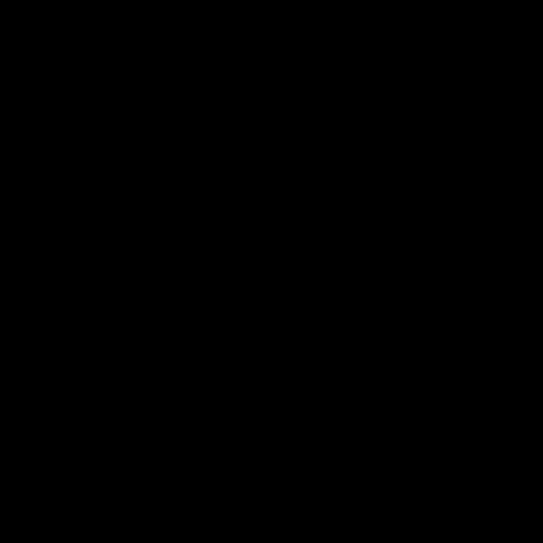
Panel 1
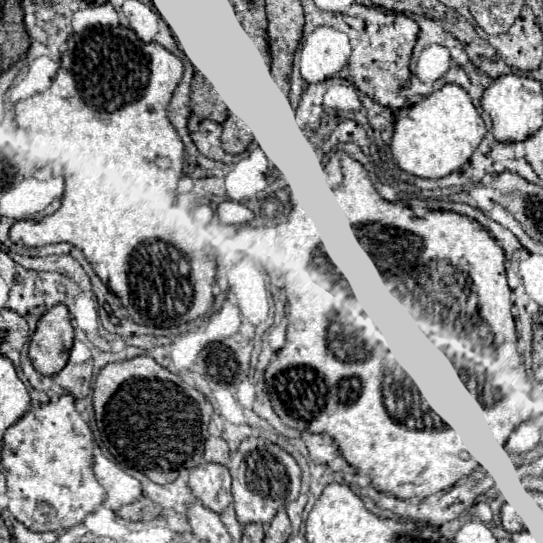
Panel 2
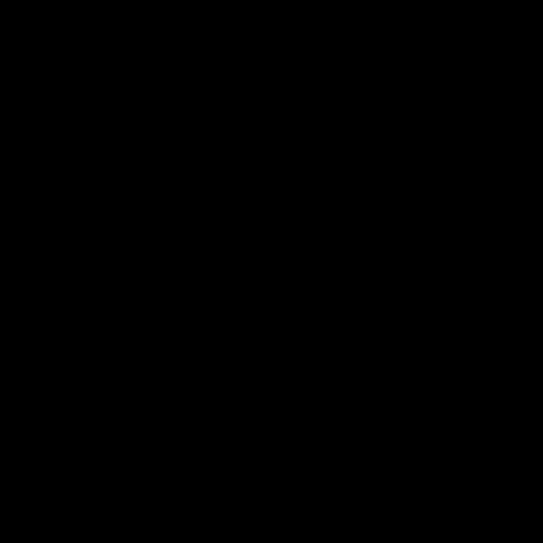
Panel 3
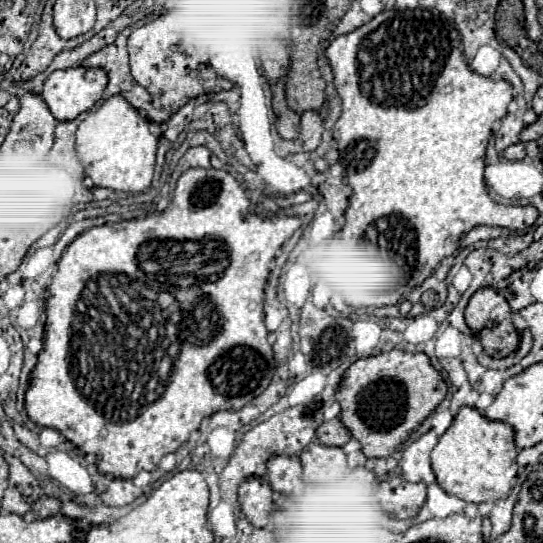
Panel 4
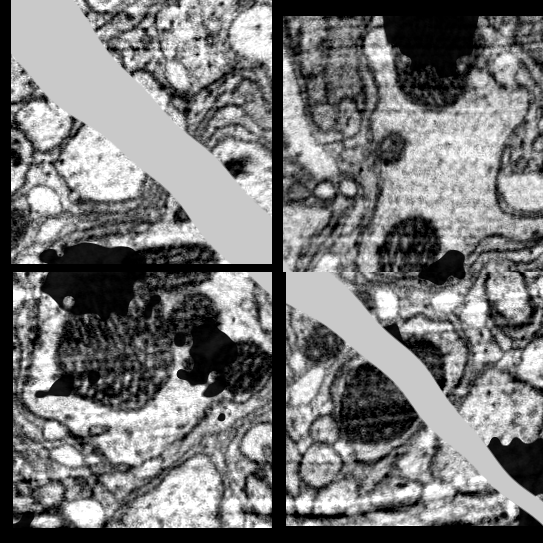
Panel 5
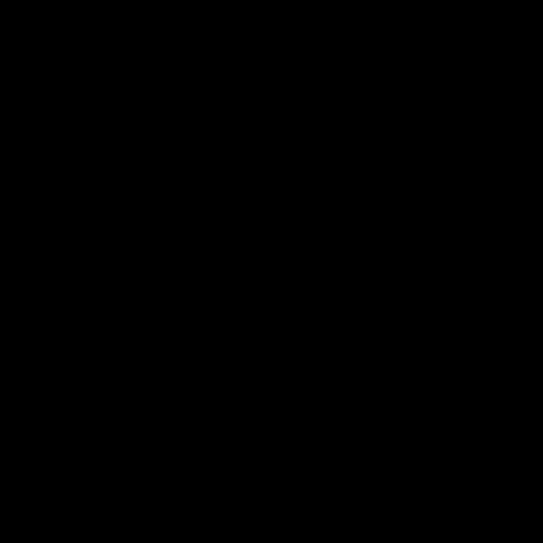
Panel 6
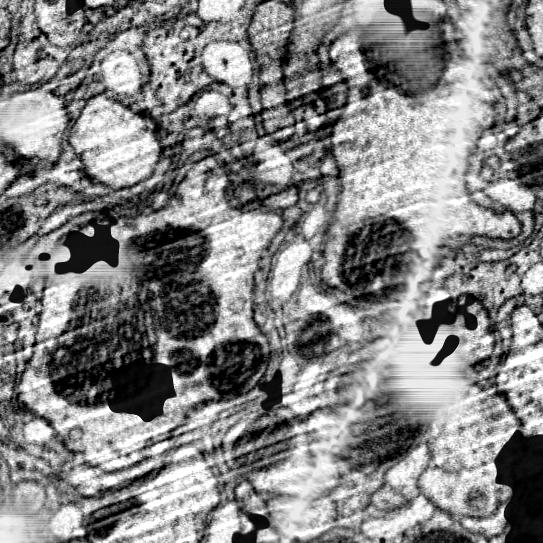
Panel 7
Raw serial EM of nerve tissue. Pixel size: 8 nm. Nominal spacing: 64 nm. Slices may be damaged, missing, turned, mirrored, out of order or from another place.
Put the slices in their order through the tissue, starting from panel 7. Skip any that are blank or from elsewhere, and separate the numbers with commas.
7, 2, 5, 4

